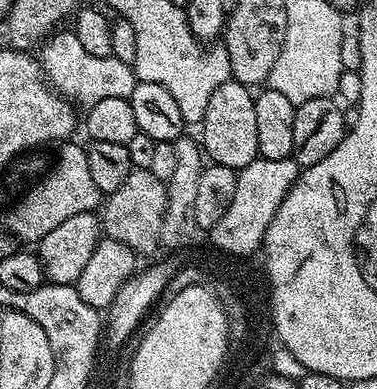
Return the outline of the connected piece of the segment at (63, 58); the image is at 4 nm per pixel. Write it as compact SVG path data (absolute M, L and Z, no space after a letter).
M66 28L57 29L40 47L37 53L39 66L42 69L43 77L49 85L55 88L57 93L75 105L82 105L83 109L90 109L102 100L106 100L113 96L116 99L130 98L132 88L135 87L137 78L134 74L133 67L124 61L116 60L113 55L108 57L91 56L81 46L80 40L77 39L73 29Z

